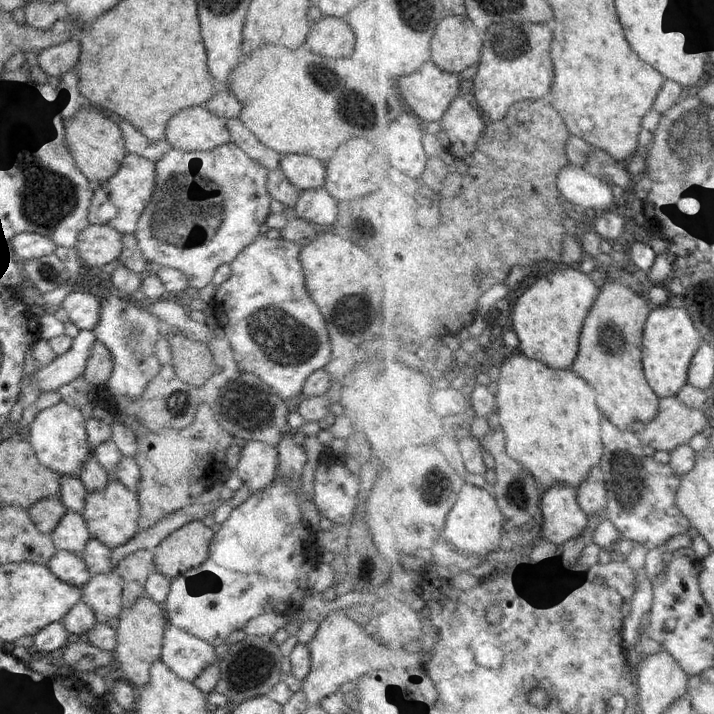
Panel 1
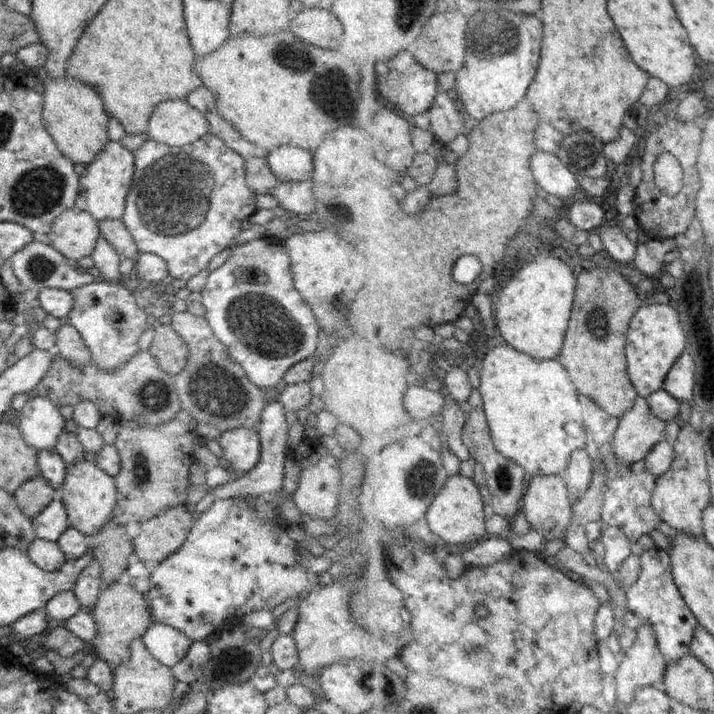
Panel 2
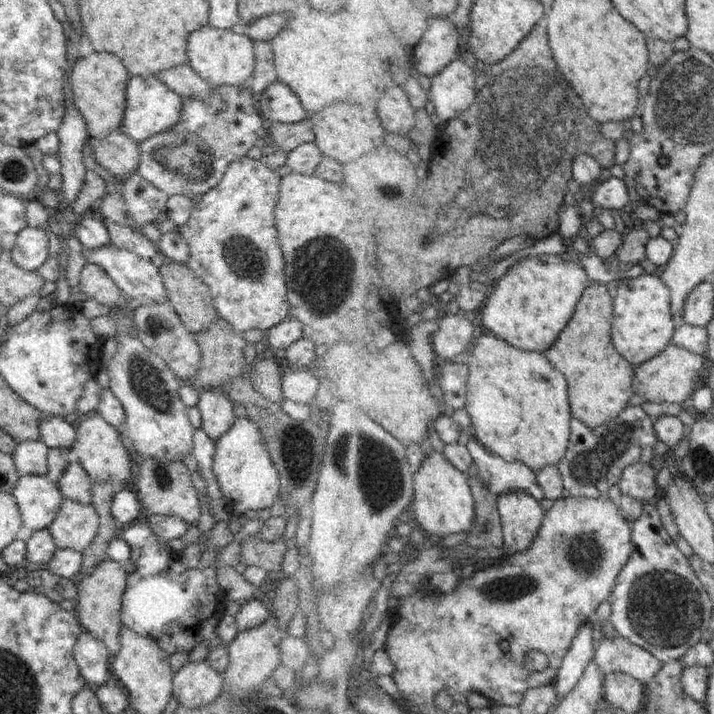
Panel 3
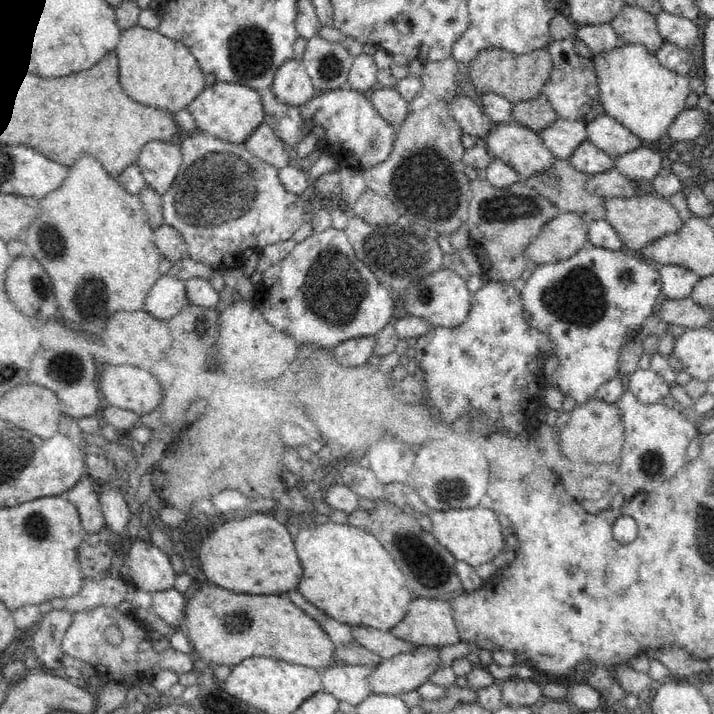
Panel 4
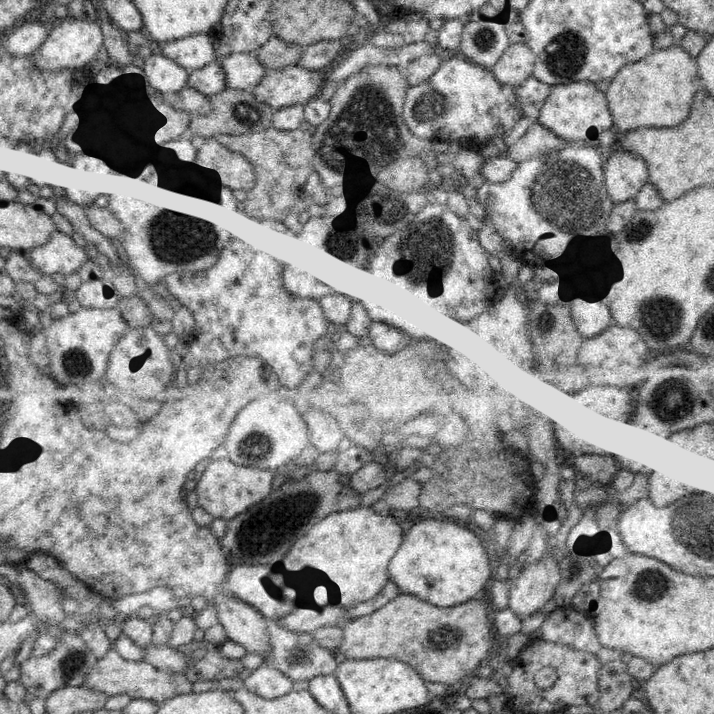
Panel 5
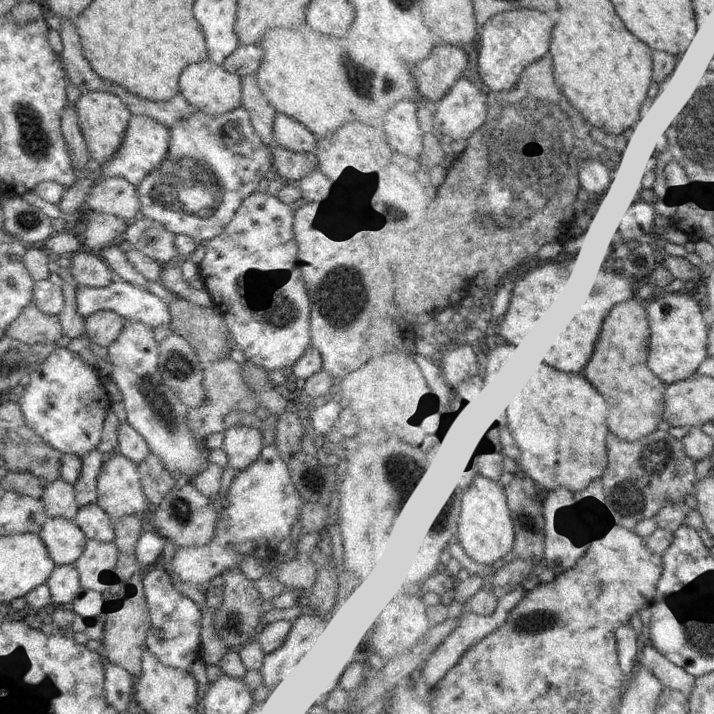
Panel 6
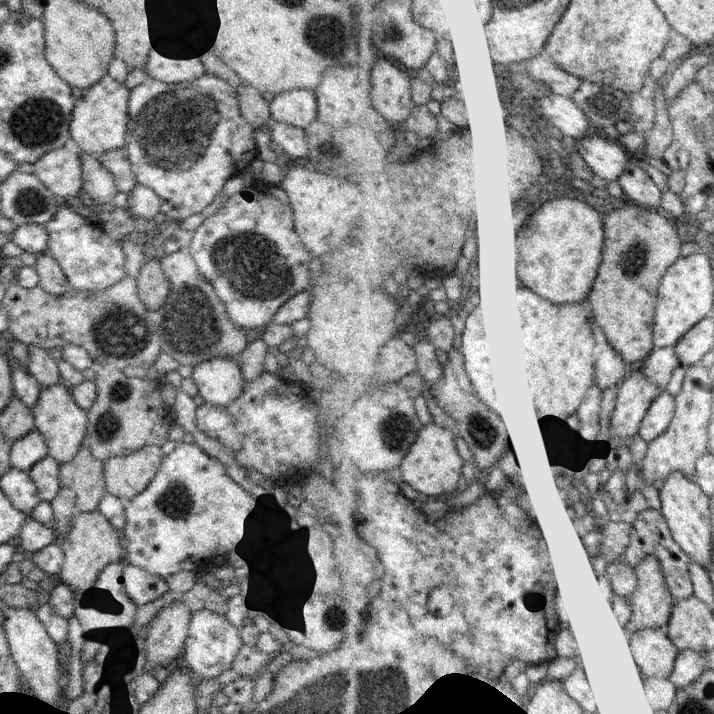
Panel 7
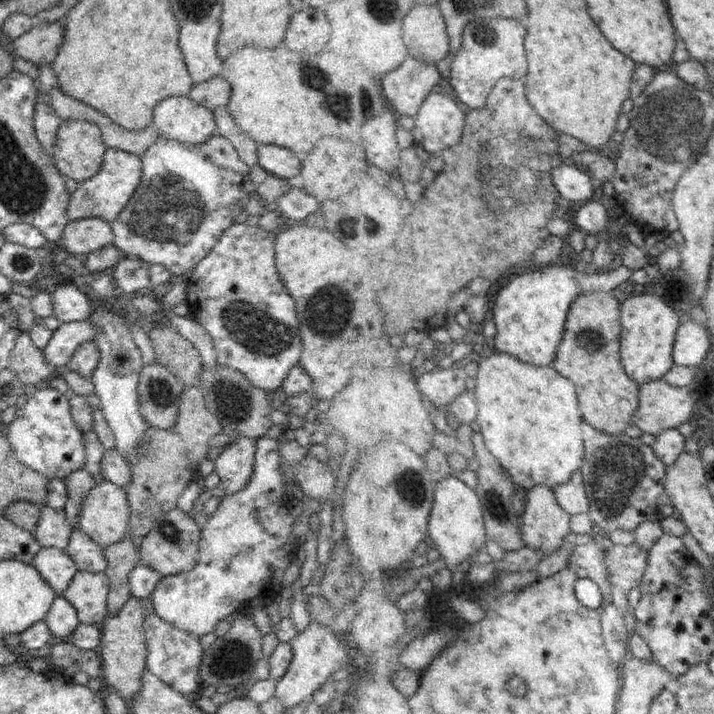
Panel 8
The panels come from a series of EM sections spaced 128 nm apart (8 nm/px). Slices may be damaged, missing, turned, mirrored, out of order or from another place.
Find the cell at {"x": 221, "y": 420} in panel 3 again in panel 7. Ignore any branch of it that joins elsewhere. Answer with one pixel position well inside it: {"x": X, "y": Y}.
{"x": 219, "y": 381}

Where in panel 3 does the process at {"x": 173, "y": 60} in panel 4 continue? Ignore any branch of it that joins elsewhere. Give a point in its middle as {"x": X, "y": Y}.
{"x": 97, "y": 86}

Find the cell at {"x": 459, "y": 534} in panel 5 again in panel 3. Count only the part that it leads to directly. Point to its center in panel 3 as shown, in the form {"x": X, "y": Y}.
{"x": 533, "y": 304}

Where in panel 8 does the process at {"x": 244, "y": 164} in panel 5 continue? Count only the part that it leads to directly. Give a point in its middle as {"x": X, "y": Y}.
{"x": 171, "y": 548}

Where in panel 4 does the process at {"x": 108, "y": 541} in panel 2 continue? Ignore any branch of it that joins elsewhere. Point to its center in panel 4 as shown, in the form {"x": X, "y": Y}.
{"x": 565, "y": 186}

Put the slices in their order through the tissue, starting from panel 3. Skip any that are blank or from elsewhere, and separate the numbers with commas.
3, 6, 8, 1, 2, 7, 4, 5

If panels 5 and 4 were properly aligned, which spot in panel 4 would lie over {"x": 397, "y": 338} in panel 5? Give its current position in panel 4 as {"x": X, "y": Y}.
{"x": 341, "y": 348}

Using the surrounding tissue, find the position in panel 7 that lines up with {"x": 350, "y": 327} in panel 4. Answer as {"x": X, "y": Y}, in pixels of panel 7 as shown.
{"x": 278, "y": 287}

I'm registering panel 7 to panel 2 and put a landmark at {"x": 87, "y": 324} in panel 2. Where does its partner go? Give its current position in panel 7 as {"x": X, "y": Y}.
{"x": 71, "y": 262}

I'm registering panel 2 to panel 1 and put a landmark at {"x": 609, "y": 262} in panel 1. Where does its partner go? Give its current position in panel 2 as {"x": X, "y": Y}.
{"x": 594, "y": 261}

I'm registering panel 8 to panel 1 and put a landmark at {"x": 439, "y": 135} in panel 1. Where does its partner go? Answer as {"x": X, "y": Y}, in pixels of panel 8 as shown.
{"x": 415, "y": 125}

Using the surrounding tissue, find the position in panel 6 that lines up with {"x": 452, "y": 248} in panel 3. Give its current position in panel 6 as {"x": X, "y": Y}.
{"x": 464, "y": 270}

